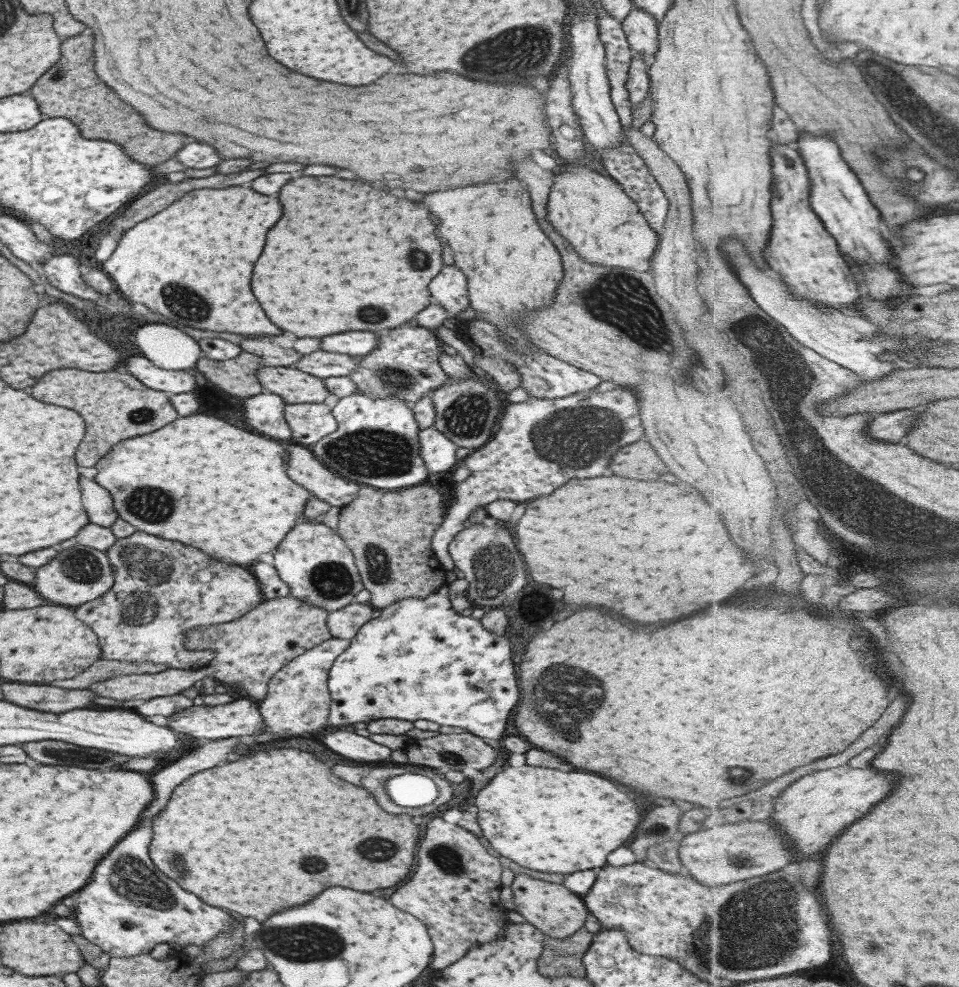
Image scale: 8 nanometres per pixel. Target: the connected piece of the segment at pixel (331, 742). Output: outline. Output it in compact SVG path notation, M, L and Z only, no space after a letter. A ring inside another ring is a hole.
M338 730L327 734L323 738L323 744L349 758L349 760L359 760L359 762L383 762L383 760L389 760L389 748L381 746L381 744L375 744L371 742L368 738L363 738L363 736L357 736L354 732L346 732L343 730Z

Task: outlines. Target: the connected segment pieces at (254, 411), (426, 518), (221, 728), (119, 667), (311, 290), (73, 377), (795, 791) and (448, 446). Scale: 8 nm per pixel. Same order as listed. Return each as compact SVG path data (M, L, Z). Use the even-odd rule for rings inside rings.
M261 392L243 399L243 420L249 428L277 440L290 437L290 430L283 418L285 402L275 394Z
M420 483L419 485L413 485L401 489L385 490L377 489L367 485L359 485L357 494L351 502L348 502L345 506L340 507L338 515L338 525L336 526L336 534L339 538L344 540L344 543L351 551L354 558L354 565L357 567L360 581L362 582L362 588L370 594L368 603L373 609L385 608L392 602L404 599L404 598L423 598L433 591L436 591L441 585L447 584L444 579L446 568L440 564L440 562L434 557L433 551L430 549L430 540L434 530L442 523L444 519L445 507L441 504L441 496L435 488L427 486L427 484Z
M249 698L232 700L225 705L218 706L192 705L165 717L167 723L164 726L169 727L173 733L199 742L225 739L229 736L241 736L243 740L256 739L256 736L261 735L259 732L263 732L264 729L258 710L257 702Z
M98 658L89 668L85 668L81 674L77 674L75 678L67 680L51 681L49 686L61 688L62 690L82 690L111 679L113 676L133 675L133 674L155 674L168 669L165 664L153 664L152 662L140 662L139 664L133 662L119 662L118 660L105 660Z
M301 176L289 180L277 194L283 214L267 232L263 252L259 254L251 276L251 292L265 316L277 328L293 332L297 338L319 339L347 330L375 332L407 324L429 305L427 284L441 270L441 246L435 238L435 224L421 204L411 204L405 198L377 192L361 182L333 176ZM327 196L329 200L339 200L341 206L337 214L333 214L341 216L337 218L341 220L337 226L327 226ZM367 310L377 310L373 312L377 314L373 322L363 318Z
M73 368L50 370L41 375L29 388L31 396L55 406L75 410L85 424L85 434L77 446L75 462L77 466L93 466L119 440L149 434L171 420L175 420L175 410L163 392L145 388L133 375L120 368L103 372L89 372Z
M842 765L817 770L788 785L772 806L770 820L787 838L797 842L797 850L803 854L817 854L831 846L831 842L841 836L847 826L863 818L877 802L885 800L893 788L897 776L875 772L871 766L853 768Z
M432 426L418 432L418 443L418 453L428 472L450 472L460 462L455 457L457 446Z

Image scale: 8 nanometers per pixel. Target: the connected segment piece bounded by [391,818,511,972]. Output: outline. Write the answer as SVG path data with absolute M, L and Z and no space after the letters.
M431 818L427 822L425 834L417 846L415 872L391 894L391 904L403 912L413 914L426 926L433 946L432 958L428 964L430 970L440 971L465 955L465 952L502 937L504 928L511 923L505 920L505 909L499 904L502 869L497 856L491 854L472 832L441 818Z

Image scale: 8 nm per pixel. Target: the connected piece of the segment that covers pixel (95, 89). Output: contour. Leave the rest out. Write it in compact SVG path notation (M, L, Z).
M73 36L63 40L59 62L53 64L53 68L44 72L41 78L37 78L37 82L29 88L29 92L26 92L37 101L40 114L44 118L71 118L71 122L77 126L83 138L105 138L107 142L117 142L125 150L125 154L129 154L129 158L135 158L135 162L149 168L173 157L175 150L185 146L189 138L183 134L157 132L145 126L141 116L131 106L125 106L111 90L107 90L97 80L97 76L93 74L91 48L91 36Z

